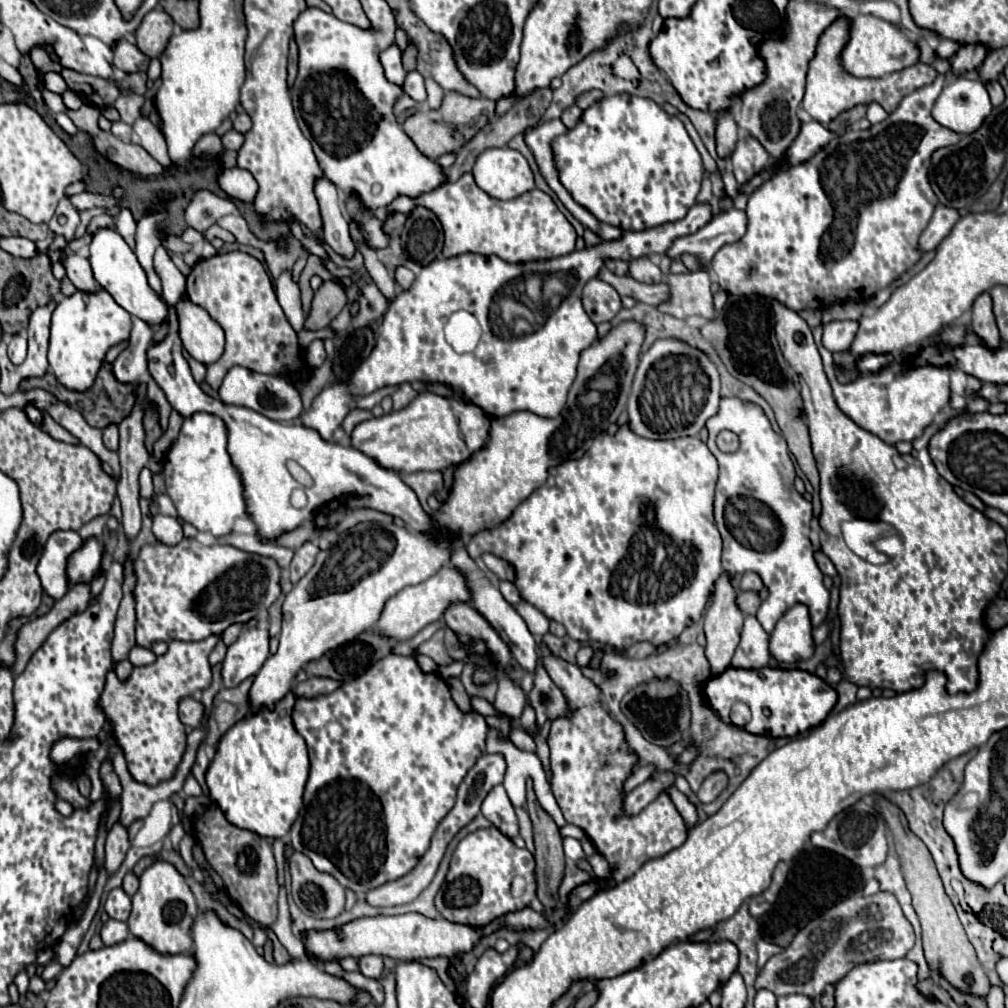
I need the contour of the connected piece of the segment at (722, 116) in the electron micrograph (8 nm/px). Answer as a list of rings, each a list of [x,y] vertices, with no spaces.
[[[730,111],[718,113],[718,129],[716,129],[716,149],[720,157],[726,157],[738,141],[738,129]]]

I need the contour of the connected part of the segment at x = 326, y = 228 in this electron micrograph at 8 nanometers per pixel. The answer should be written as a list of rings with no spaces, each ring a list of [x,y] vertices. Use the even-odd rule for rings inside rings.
[[[326,177],[316,179],[314,183],[314,195],[320,205],[320,217],[322,217],[322,233],[326,243],[342,257],[352,257],[356,251],[356,245],[348,231],[348,221],[342,215],[340,209],[340,197],[338,189],[332,181]]]

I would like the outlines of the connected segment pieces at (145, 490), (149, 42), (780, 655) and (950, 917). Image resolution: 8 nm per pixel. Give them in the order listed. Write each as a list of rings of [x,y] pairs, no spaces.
[[[148,468],[142,469],[139,475],[140,496],[142,498],[151,498],[154,493],[152,473]]]
[[[150,11],[136,31],[136,45],[148,57],[160,57],[172,37],[174,21],[166,11]]]
[[[794,605],[774,627],[768,639],[770,655],[780,663],[796,663],[810,659],[814,653],[812,625],[808,609],[804,605]]]
[[[878,797],[878,805],[882,809],[882,815],[892,831],[894,837],[894,849],[898,853],[898,859],[902,855],[902,873],[904,873],[904,881],[906,887],[912,895],[912,905],[916,909],[916,915],[920,919],[922,925],[922,941],[924,941],[924,955],[930,967],[932,975],[942,975],[952,987],[960,989],[962,993],[968,995],[976,995],[976,997],[986,997],[990,991],[990,981],[982,969],[982,965],[976,959],[976,951],[972,947],[972,943],[968,941],[964,927],[954,911],[952,901],[948,899],[948,895],[944,893],[940,875],[936,871],[934,859],[928,851],[928,847],[908,829],[906,817],[904,813],[892,805],[890,801],[886,801],[884,797]]]

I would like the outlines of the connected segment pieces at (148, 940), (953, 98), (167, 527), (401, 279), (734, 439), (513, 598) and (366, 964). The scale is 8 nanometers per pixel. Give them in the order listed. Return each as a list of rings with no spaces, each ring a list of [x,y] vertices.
[[[166,861],[152,863],[140,877],[140,887],[132,897],[132,913],[126,921],[128,931],[162,955],[190,953],[190,925],[198,911],[196,899],[184,877]]]
[[[964,77],[954,79],[946,85],[938,101],[934,103],[932,117],[954,129],[956,133],[974,133],[982,125],[986,113],[990,113],[992,103],[982,81],[970,81]]]
[[[162,513],[152,517],[152,533],[164,545],[176,545],[184,537],[182,525],[174,517],[168,517],[168,515],[162,515]]]
[[[398,267],[396,269],[396,283],[400,289],[408,289],[410,281],[414,281],[414,275],[406,269],[406,267]]]
[[[720,431],[716,443],[718,443],[720,451],[724,451],[724,453],[734,453],[734,451],[738,449],[738,445],[740,445],[740,439],[738,439],[738,435],[732,433],[732,431]]]
[[[500,581],[498,589],[500,589],[502,597],[504,597],[510,605],[516,605],[516,603],[522,601],[522,599],[518,597],[518,589],[514,589],[514,583],[512,583],[512,581]]]
[[[364,955],[360,959],[360,973],[372,979],[378,979],[384,971],[384,961],[380,955]]]

